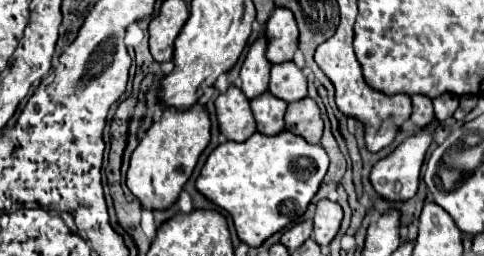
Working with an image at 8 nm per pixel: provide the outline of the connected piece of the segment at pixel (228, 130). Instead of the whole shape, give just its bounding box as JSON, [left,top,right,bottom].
[215,86,257,140]

